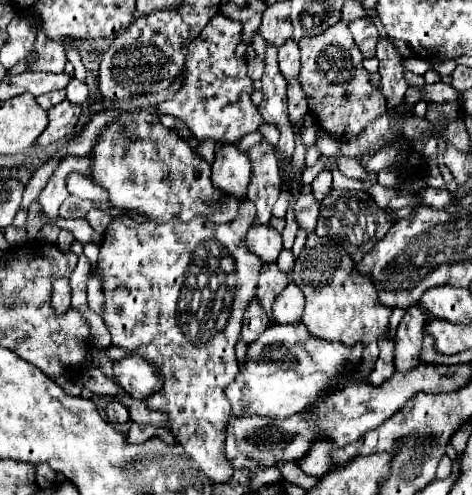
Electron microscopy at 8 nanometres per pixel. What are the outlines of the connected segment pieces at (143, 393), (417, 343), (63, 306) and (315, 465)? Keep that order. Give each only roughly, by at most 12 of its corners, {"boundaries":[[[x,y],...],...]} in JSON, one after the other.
{"boundaries":[[[142,355],[114,363],[128,395],[144,401],[162,387],[162,373]],[[408,307],[396,333],[398,373],[420,363],[424,315]],[[68,279],[54,281],[52,305],[58,315],[70,307]],[[326,443],[314,451],[298,465],[308,475],[322,477],[332,469]]]}

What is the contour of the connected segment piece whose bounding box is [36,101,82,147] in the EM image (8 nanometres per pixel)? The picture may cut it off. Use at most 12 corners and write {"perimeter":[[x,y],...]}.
{"perimeter":[[58,103],[48,111],[48,127],[36,147],[70,137],[80,119],[80,105]]}

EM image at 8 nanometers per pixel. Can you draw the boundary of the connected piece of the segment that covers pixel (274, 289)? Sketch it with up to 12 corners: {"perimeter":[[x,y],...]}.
{"perimeter":[[278,265],[262,267],[258,281],[258,301],[270,325],[274,299],[290,283]]}

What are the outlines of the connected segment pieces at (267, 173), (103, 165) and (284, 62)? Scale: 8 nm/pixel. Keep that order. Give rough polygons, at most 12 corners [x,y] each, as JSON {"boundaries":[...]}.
{"boundaries":[[[262,141],[248,151],[248,199],[266,225],[280,195],[276,149]],[[144,109],[102,131],[92,179],[150,221],[232,223],[238,199]],[[298,43],[278,51],[278,67],[286,81],[300,73]]]}

